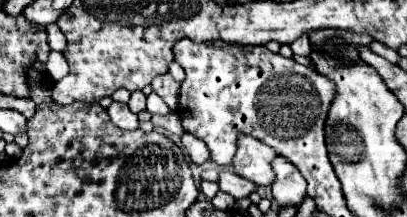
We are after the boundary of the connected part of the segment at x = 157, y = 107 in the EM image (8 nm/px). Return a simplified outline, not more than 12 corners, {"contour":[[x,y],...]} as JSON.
{"contour":[[154,93],[148,95],[150,113],[170,115],[168,105]]}

